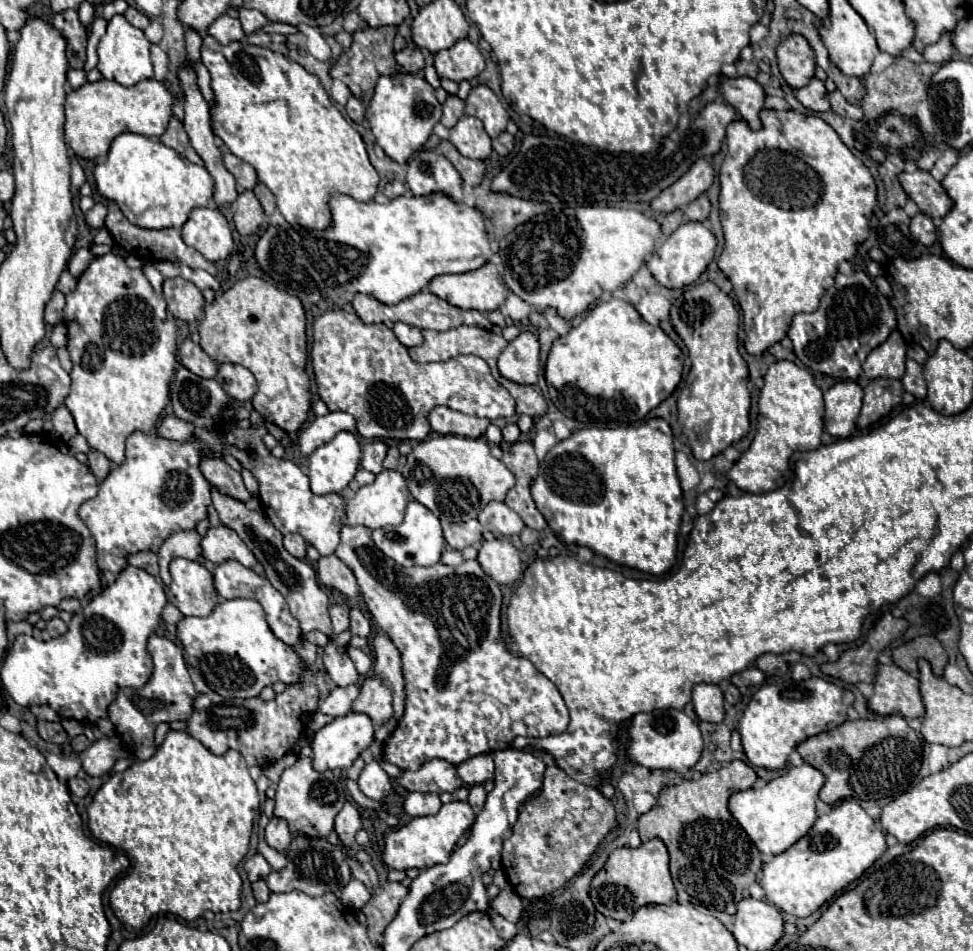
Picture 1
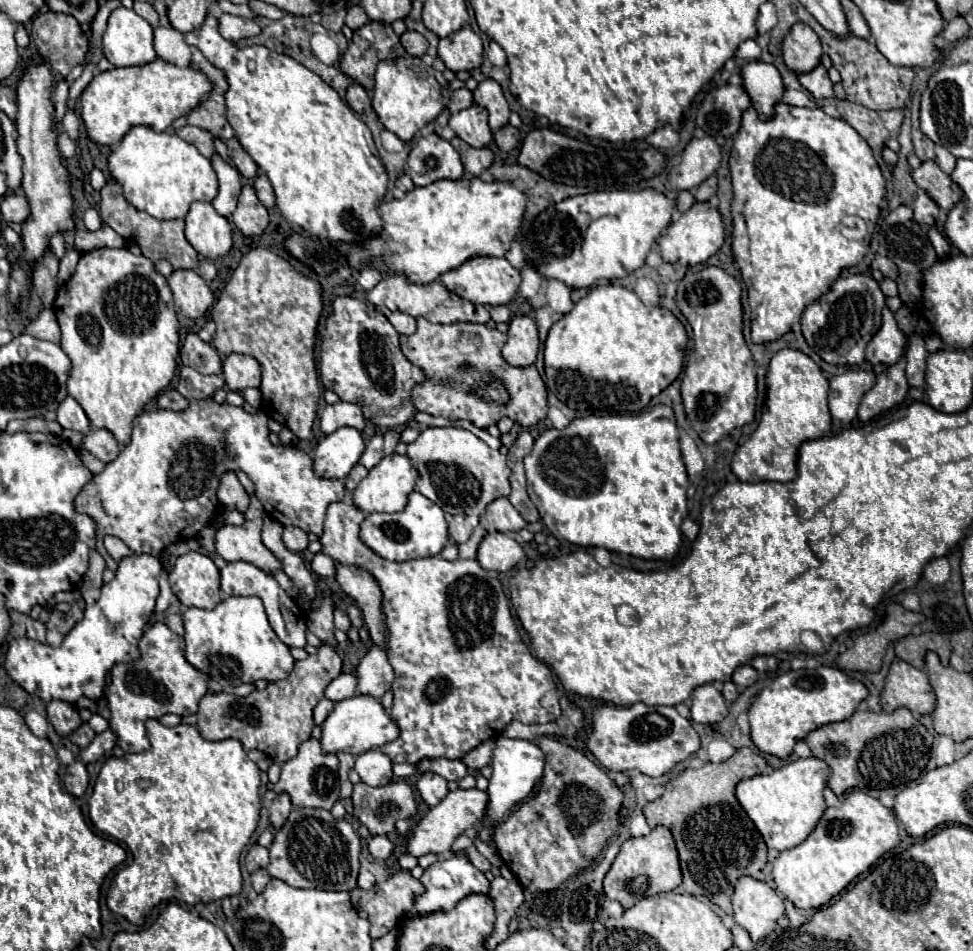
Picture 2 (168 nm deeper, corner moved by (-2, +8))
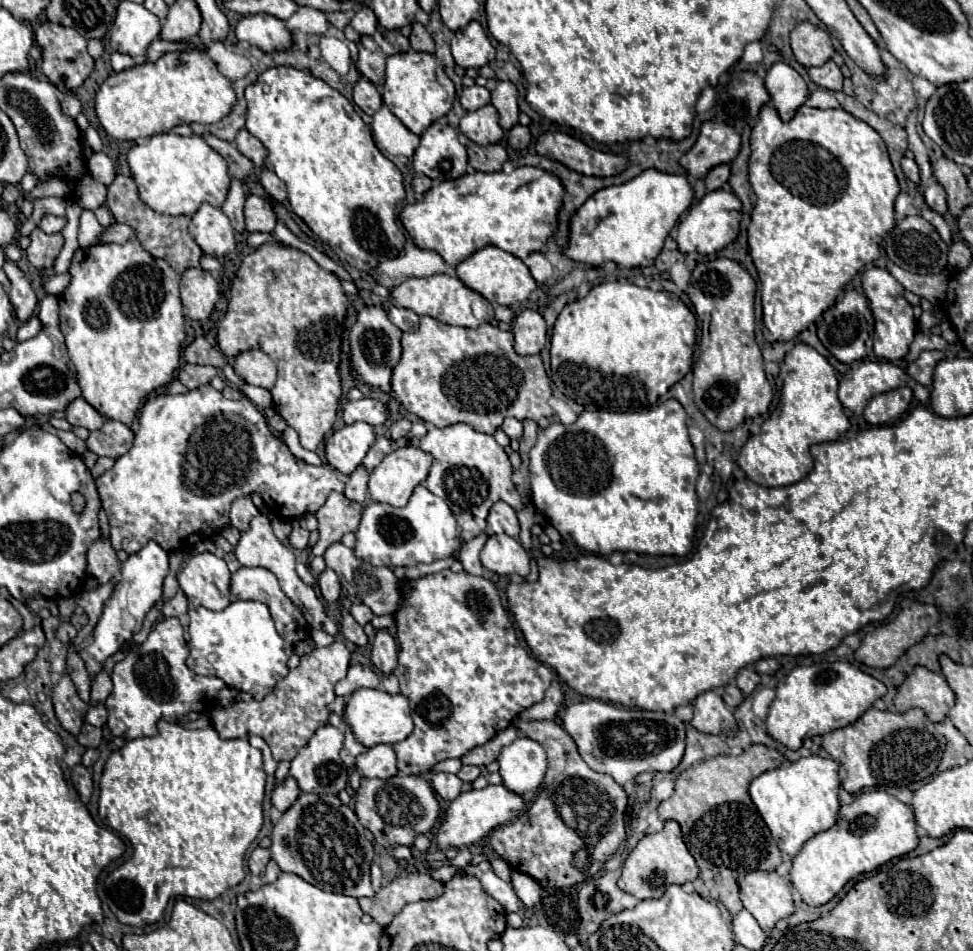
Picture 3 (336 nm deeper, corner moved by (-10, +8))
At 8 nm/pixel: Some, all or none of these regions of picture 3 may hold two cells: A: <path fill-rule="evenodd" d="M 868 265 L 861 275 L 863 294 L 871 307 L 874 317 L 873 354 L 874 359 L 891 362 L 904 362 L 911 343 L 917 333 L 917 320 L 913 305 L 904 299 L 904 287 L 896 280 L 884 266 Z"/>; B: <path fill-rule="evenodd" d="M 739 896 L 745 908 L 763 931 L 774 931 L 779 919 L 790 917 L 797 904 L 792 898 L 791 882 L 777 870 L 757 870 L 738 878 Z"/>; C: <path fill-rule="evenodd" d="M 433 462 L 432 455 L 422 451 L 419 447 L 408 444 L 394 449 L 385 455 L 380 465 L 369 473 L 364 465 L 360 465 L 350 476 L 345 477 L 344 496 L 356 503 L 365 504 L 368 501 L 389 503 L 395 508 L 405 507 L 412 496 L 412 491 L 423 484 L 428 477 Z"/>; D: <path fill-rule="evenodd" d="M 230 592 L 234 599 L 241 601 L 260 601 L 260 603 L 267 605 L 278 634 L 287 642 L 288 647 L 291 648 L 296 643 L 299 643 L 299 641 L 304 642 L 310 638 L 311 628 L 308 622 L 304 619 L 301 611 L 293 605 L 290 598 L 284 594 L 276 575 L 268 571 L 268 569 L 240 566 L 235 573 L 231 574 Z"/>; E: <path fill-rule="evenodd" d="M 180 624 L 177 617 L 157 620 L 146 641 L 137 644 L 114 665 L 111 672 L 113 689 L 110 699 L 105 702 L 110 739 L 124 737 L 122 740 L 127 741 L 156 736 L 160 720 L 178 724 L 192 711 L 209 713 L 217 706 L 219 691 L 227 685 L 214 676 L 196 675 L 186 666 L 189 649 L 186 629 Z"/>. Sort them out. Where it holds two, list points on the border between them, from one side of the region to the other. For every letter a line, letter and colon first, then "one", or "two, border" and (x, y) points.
A: one
B: one
C: two, border (369, 473), (367, 482), (367, 498), (369, 500)
D: one
E: one

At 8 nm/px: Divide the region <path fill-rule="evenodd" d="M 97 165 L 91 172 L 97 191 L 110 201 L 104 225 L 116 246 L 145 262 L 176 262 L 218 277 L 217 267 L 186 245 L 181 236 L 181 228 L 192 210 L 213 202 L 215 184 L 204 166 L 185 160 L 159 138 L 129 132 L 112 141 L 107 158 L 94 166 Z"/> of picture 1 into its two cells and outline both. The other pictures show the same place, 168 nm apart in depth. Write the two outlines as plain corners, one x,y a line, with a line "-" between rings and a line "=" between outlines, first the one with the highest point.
122,133
112,141
107,158
98,161
94,166
97,165
96,169
91,169
97,191
106,198
106,201
115,202
133,225
153,230
182,228
193,209
212,205
215,184
208,170
204,166
185,160
177,151
164,145
159,138
=
112,201
107,205
105,220
104,225
107,231
110,232
110,235
112,235
116,246
122,247
129,255
134,255
134,257
143,259
145,262
151,262
152,264
156,263
156,261
171,261
187,265
187,267
192,267
193,269
203,269
203,271
207,271
207,273
211,273
211,275
215,277
219,275
217,267
211,263
211,261
206,260
206,258
193,247
186,245
185,240
183,240
181,236
181,228
171,227
153,230
133,225
133,223
130,223
130,221
126,219
121,208
118,208
118,205

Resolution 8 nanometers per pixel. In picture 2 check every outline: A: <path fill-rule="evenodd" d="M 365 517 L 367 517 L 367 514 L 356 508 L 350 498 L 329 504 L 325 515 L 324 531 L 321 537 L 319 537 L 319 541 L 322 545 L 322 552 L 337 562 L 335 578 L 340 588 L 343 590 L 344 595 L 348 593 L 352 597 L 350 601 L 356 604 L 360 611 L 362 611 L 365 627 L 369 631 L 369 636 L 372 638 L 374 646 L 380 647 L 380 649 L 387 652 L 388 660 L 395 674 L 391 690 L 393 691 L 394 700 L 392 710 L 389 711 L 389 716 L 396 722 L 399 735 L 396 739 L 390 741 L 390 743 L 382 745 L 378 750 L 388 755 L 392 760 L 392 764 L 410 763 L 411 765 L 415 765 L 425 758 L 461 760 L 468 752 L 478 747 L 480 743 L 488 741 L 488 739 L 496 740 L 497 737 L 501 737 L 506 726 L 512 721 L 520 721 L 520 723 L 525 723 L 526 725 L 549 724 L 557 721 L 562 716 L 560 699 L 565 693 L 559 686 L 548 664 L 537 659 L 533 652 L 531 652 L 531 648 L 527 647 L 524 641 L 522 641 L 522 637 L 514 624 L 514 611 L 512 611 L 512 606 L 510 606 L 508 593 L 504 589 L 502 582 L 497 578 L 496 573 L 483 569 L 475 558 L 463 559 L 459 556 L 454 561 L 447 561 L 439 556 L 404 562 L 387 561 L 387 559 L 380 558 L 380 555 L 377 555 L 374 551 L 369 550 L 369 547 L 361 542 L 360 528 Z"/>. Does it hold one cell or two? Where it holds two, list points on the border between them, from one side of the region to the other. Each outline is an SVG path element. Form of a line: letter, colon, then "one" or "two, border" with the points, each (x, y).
A: two, border (337, 563), (363, 568), (379, 587), (387, 651)

